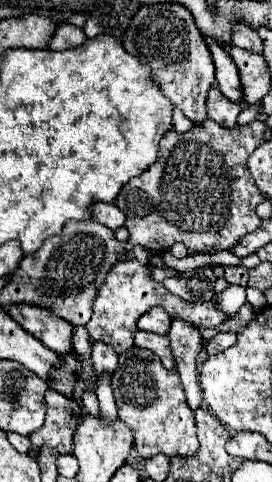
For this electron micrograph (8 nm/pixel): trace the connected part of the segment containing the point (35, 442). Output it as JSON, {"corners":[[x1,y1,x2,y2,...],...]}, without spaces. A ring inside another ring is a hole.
{"corners":[[56,390,46,392,46,420,40,430,30,434,32,446,50,446,60,454,72,452,72,436,80,424,82,408,78,402,56,394]]}

